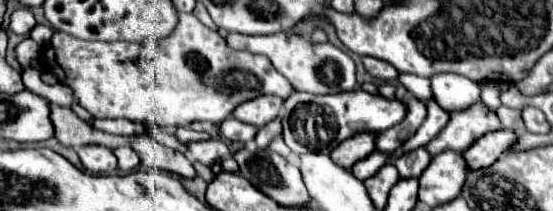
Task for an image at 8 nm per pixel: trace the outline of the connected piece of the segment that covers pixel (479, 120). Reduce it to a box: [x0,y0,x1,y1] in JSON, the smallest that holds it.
[427,102,501,156]

